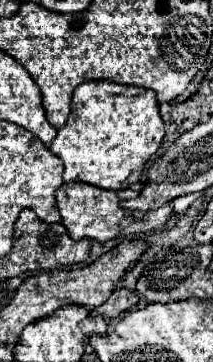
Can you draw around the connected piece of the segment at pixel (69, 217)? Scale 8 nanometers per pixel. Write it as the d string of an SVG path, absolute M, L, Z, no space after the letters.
M67 182L61 184L55 192L57 208L61 214L61 224L67 228L69 236L73 240L81 238L93 238L97 242L107 242L123 234L135 234L135 232L153 232L165 228L167 220L171 218L173 204L165 204L163 208L151 210L151 212L133 212L133 210L123 210L119 206L121 196L113 190L103 190L85 182Z

